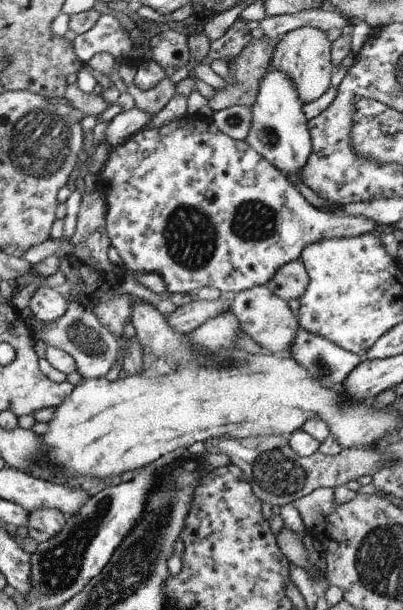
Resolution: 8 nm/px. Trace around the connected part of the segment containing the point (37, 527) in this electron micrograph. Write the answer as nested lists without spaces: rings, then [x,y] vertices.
[[[33,509],[28,512],[26,526],[22,533],[40,543],[59,532],[66,519],[57,509]]]

